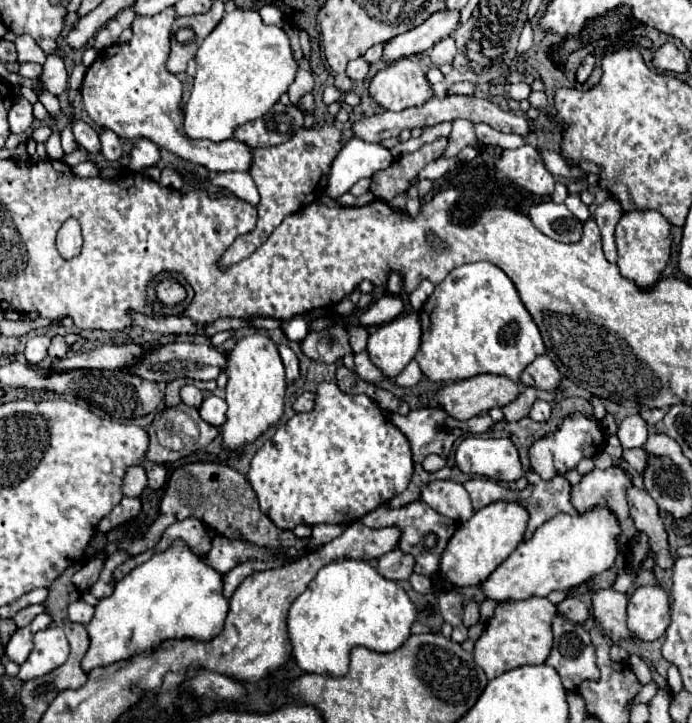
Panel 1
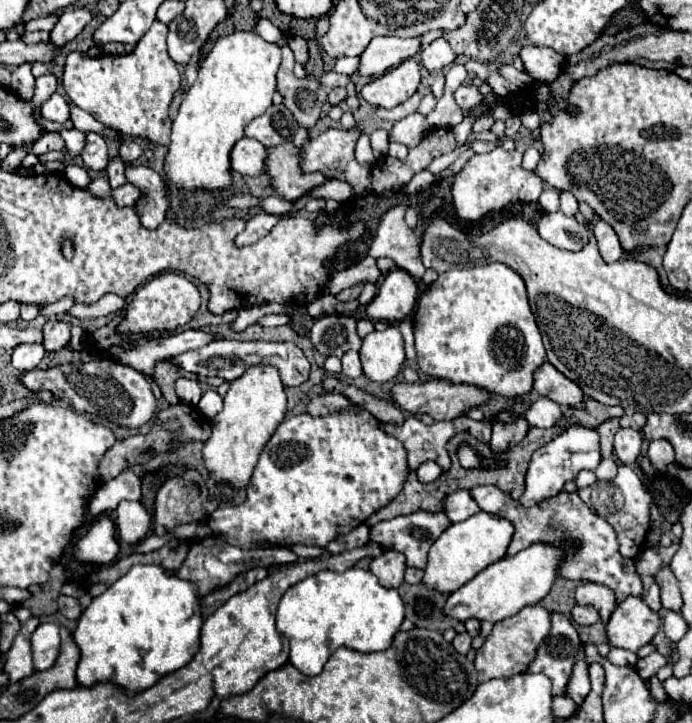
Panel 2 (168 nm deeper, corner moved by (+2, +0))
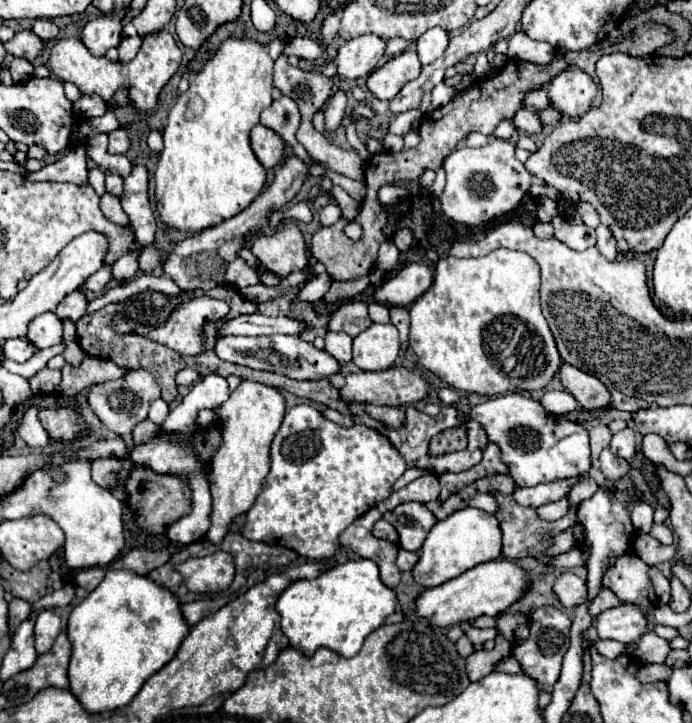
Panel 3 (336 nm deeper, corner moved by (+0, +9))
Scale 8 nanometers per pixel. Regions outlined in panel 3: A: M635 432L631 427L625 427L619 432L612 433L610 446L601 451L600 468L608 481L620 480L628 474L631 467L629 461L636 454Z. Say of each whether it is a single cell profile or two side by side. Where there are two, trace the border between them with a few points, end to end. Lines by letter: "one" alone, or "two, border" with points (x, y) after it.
A: two, border (607, 447), (618, 455), (628, 462)

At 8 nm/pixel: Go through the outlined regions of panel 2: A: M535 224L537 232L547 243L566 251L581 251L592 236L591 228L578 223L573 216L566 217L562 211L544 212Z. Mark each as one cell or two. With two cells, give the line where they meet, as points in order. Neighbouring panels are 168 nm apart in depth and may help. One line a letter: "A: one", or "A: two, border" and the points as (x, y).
A: one

